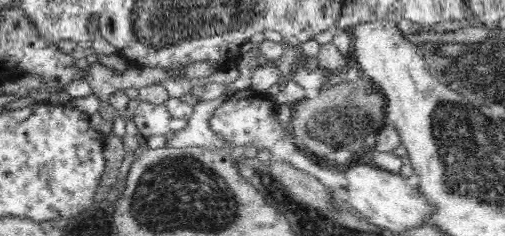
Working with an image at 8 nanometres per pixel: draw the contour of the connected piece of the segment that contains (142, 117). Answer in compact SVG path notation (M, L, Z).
M141 100L133 111L133 119L140 133L145 137L166 135L169 131L179 131L187 125L187 118L171 115L165 104L149 103Z

